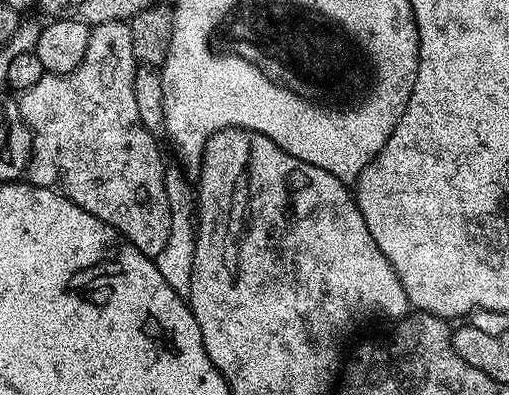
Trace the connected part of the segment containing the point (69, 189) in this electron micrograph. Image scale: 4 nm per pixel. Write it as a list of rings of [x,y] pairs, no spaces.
[[[116,19],[96,24],[90,30],[87,53],[77,68],[66,75],[45,73],[35,85],[20,92],[23,121],[33,135],[33,156],[29,159],[28,182],[58,191],[79,209],[87,209],[99,221],[114,227],[139,253],[156,257],[163,253],[163,235],[155,235],[155,219],[139,219],[137,185],[125,185],[125,91],[135,91],[138,61],[131,49],[128,22]]]

